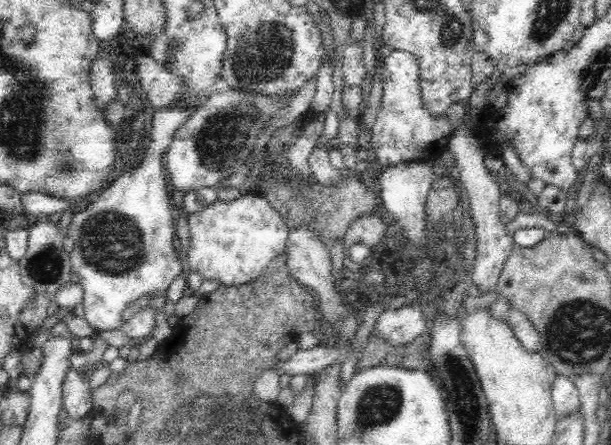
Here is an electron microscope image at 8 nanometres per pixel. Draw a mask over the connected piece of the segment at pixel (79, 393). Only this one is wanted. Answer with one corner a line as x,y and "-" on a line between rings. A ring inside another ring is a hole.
69,370
63,380
63,410
69,420
81,420
93,412
93,390
81,376
81,370

